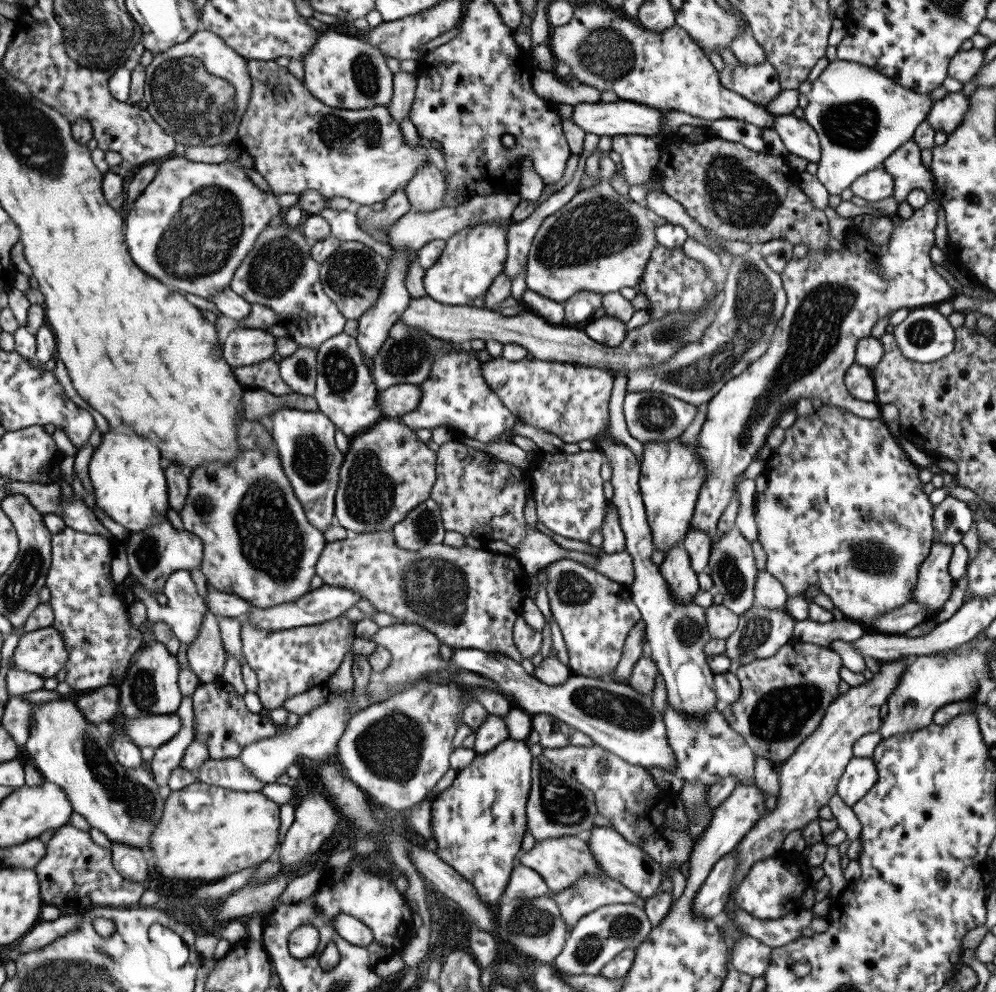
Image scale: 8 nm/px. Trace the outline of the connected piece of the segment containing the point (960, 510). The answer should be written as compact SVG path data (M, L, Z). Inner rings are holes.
M947 495L932 512L932 542L941 541L951 546L960 543L971 526L971 520L973 512L967 503Z

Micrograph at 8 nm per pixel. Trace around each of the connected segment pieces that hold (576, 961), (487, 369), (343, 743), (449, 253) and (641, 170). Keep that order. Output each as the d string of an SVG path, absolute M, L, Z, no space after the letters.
M606 904L582 916L568 932L560 954L552 960L561 973L597 976L599 969L625 949L637 949L651 930L644 909L636 904Z
M493 357L481 363L484 383L507 411L517 420L555 435L567 444L594 441L599 433L607 430L613 376L607 369L553 361L523 359L511 363Z
M419 680L413 686L410 686L407 690L395 694L385 700L381 700L378 703L371 703L369 706L357 711L354 715L347 720L344 731L341 733L339 740L337 741L336 748L338 754L338 760L341 768L344 770L346 778L349 778L352 783L355 783L367 797L370 798L373 803L380 804L384 807L389 807L393 810L409 810L413 805L419 803L426 797L427 792L432 790L437 784L437 781L442 778L443 773L448 769L448 758L451 754L451 740L455 734L456 728L461 721L469 726L473 731L476 731L487 718L488 713L483 708L482 704L479 704L476 700L466 700L462 696L462 689L454 682L428 682L428 680Z
M511 215L502 223L475 223L462 228L444 241L444 247L433 266L424 269L423 286L426 296L437 302L461 306L485 294L492 280L503 270L506 259L506 234L514 223Z
M657 136L616 137L611 139L610 150L620 156L619 171L627 184L645 184L651 180L660 149Z

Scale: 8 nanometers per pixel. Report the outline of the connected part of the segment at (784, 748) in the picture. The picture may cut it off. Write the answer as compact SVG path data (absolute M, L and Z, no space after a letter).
M793 642L793 646L783 645L777 652L770 656L769 658L757 659L749 664L742 664L741 666L735 666L732 668L734 675L738 678L740 684L740 695L733 704L717 704L716 709L722 713L722 717L727 721L727 724L737 733L739 736L744 738L744 741L747 743L747 746L754 752L756 756L766 758L767 760L773 762L775 765L781 764L787 757L791 756L794 753L794 750L802 743L802 740L809 736L820 723L820 720L823 718L825 709L838 697L838 684L840 683L839 679L839 668L841 668L841 659L839 655L835 653L831 648L828 647L819 647L809 646L809 643Z

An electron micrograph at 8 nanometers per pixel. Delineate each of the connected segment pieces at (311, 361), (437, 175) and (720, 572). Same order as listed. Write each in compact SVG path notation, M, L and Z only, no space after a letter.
M297 346L293 355L281 358L278 363L279 377L293 393L311 396L314 392L315 352L316 348Z
M426 160L423 166L416 168L415 174L402 189L411 210L426 213L442 206L446 182L439 170Z
M732 527L714 546L710 547L708 564L705 569L712 579L712 586L722 596L723 607L739 616L753 606L753 589L758 572L754 565L750 543L740 535L740 532L736 528Z

